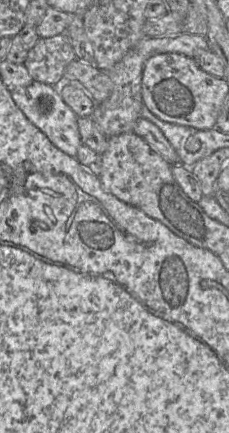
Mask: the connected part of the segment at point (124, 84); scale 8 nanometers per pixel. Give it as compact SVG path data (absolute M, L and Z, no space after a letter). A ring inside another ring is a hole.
M199 34L143 37L118 63L106 71L113 82L113 90L106 100L95 105L91 116L100 132L107 137L133 132L135 123L142 117L141 110L144 106L141 91L142 74L144 64L150 57L162 53L178 53L194 59L209 50L207 38Z

